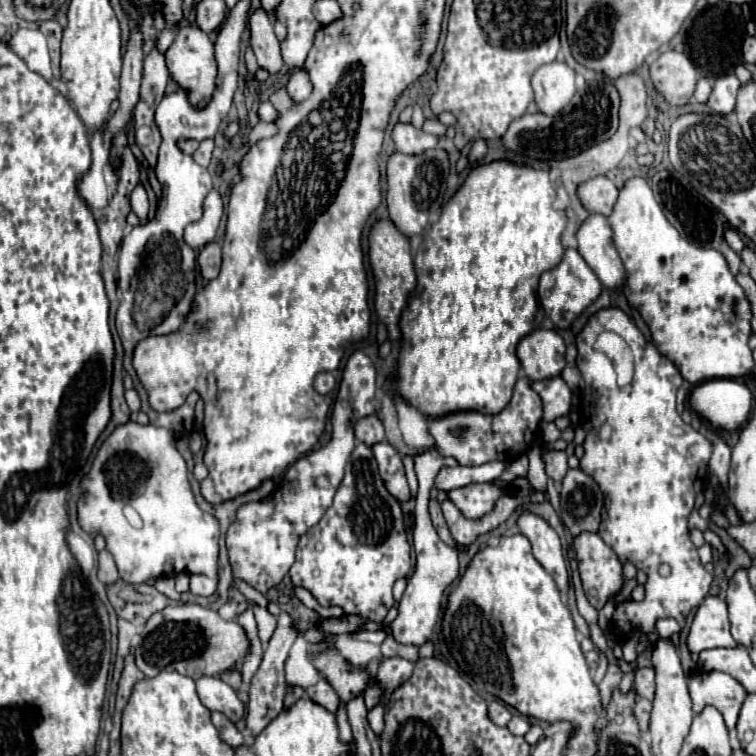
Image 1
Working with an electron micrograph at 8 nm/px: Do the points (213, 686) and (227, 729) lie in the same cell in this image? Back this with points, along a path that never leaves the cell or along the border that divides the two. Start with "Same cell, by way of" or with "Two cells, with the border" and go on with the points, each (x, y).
Two cells, with the border (211, 713), (214, 713), (215, 711), (221, 712), (222, 714), (225, 714), (232, 722), (236, 723)

